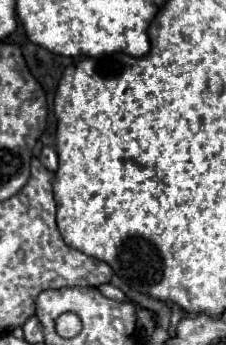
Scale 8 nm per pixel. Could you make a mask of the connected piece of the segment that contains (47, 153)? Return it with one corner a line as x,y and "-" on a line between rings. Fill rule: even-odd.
44,147
40,153
40,163
48,169
48,171
56,171
58,169
58,155
52,147

